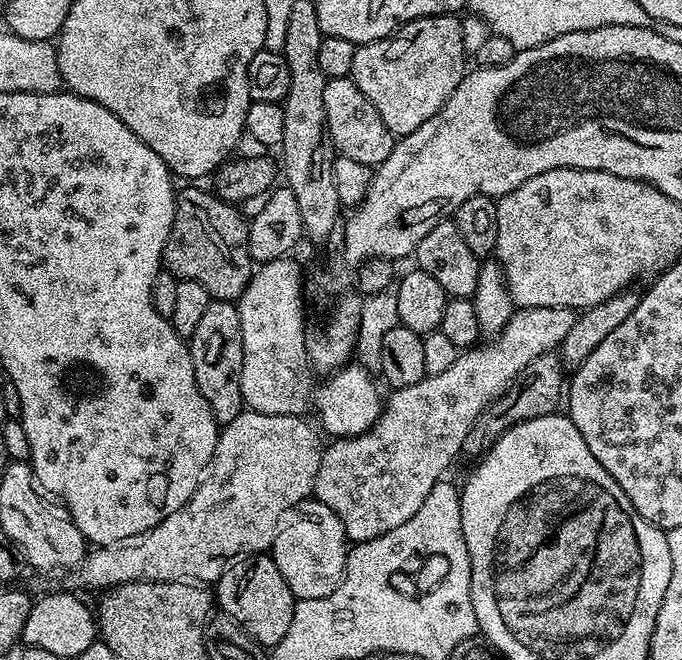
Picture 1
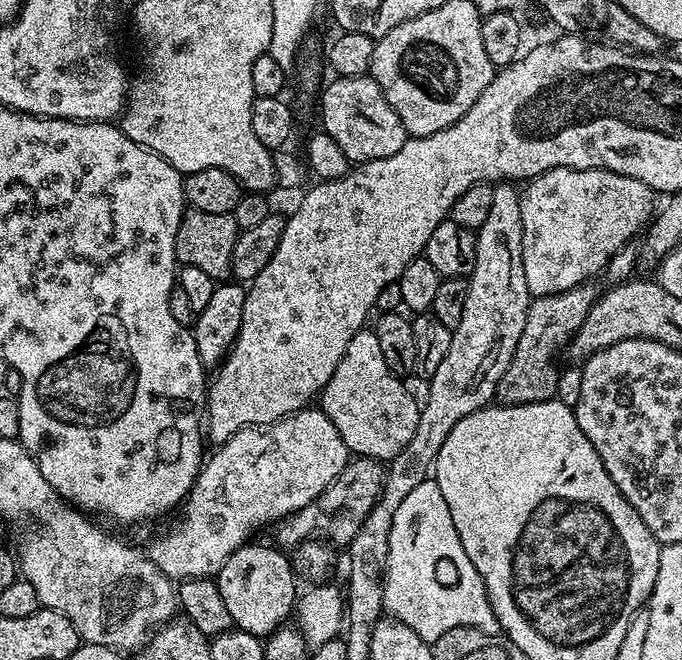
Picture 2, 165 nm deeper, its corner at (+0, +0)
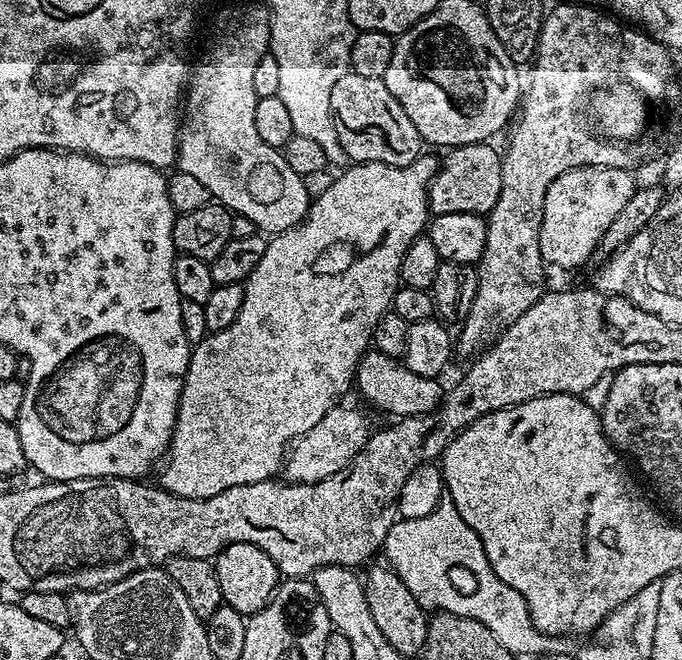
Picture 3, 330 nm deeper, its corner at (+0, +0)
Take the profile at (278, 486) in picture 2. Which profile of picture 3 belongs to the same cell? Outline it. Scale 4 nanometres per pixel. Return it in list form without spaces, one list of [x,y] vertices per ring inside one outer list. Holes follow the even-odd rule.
[[[337,406],[331,408],[318,422],[318,426],[306,430],[306,434],[299,436],[289,447],[282,469],[283,475],[289,481],[297,484],[313,484],[322,482],[322,478],[330,478],[330,474],[338,474],[342,466],[346,466],[366,446],[370,435],[368,420],[356,408]]]

